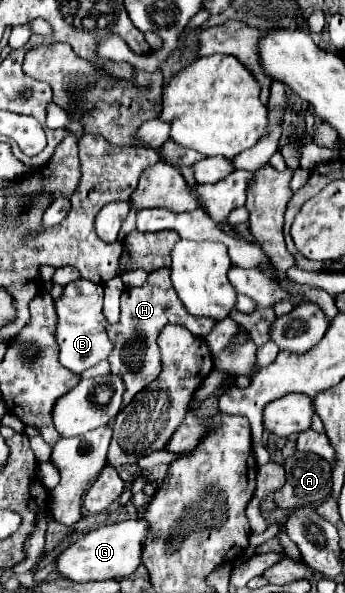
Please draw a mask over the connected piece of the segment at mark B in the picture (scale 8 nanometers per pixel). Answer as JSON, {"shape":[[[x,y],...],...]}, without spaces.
{"shape":[[[79,279],[67,285],[63,297],[55,301],[57,317],[59,317],[59,325],[57,325],[59,361],[63,367],[67,367],[77,375],[93,367],[97,361],[107,359],[113,347],[105,333],[107,321],[101,313],[101,305],[103,305],[103,285],[95,285],[93,281],[85,281],[85,279]]]}

